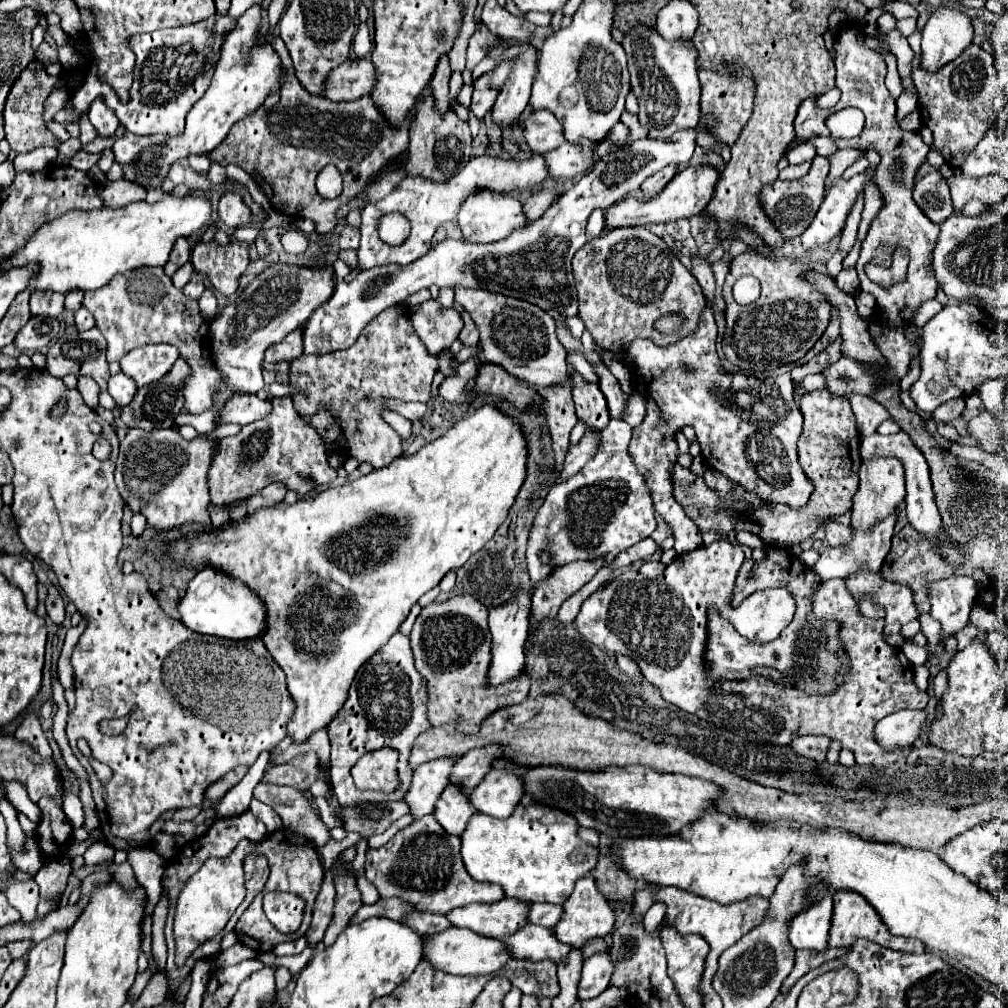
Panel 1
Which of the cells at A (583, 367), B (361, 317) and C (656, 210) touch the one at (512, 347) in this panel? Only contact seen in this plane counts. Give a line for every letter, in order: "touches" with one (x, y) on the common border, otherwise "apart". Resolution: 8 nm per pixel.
A: touches (566, 363)
B: touches (503, 295)
C: apart

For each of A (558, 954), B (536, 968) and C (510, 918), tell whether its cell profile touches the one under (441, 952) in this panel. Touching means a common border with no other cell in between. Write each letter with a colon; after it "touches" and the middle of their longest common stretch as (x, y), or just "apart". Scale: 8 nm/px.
A: touches (508, 948)
B: touches (507, 963)
C: touches (477, 932)

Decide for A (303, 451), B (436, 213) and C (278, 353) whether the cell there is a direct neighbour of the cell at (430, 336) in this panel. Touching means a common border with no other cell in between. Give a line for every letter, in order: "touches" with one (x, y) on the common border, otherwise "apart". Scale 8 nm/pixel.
A: apart
B: apart
C: apart

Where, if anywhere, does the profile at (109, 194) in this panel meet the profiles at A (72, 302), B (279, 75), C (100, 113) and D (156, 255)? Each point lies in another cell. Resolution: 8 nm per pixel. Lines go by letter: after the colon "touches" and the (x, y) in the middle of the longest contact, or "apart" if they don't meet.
A: apart
B: touches (136, 182)
C: apart
D: touches (124, 205)

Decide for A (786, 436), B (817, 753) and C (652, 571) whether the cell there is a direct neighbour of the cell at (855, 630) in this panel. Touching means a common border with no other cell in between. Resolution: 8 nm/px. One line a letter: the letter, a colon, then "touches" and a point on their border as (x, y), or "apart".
A: touches (689, 551)
B: touches (811, 734)
C: touches (654, 577)

